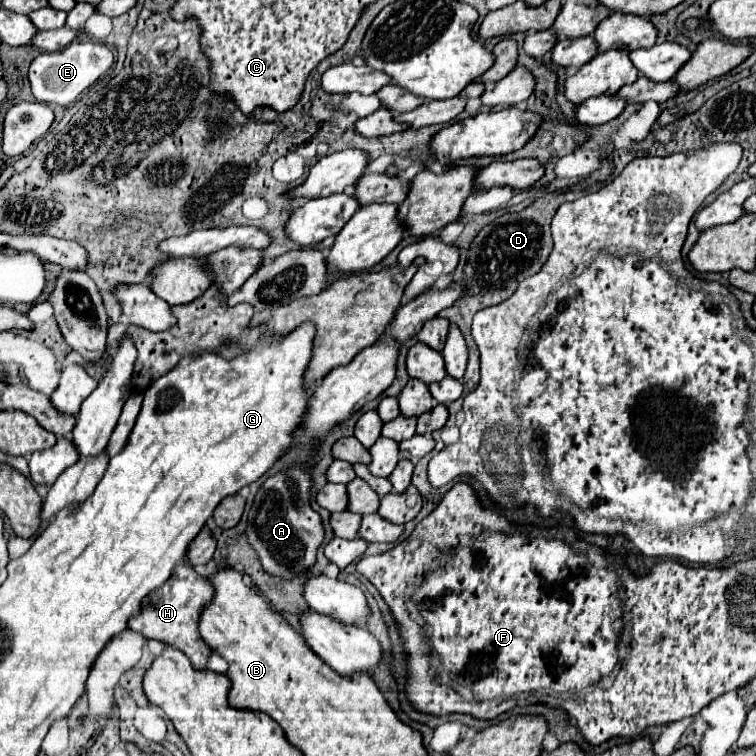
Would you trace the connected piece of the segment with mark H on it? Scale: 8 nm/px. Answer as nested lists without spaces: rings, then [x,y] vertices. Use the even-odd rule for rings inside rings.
[[[179,564],[173,570],[167,584],[159,586],[143,600],[143,610],[141,610],[141,614],[137,614],[129,620],[129,628],[135,632],[141,632],[145,638],[155,638],[159,642],[175,646],[191,660],[191,664],[197,670],[201,670],[201,668],[205,668],[211,648],[201,638],[197,626],[199,626],[199,612],[209,600],[211,600],[211,584],[207,582],[207,578],[197,574],[191,566]]]

